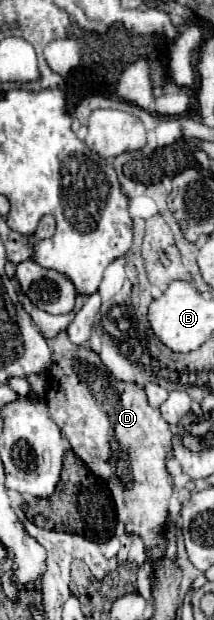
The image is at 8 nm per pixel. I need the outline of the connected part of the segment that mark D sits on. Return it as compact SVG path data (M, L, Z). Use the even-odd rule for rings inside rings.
M65 332L49 340L49 348L53 366L45 402L51 418L69 440L77 458L107 482L119 522L125 524L129 534L143 540L147 562L155 566L165 558L167 550L169 502L173 496L167 456L173 450L173 432L159 410L149 406L145 390L133 382L115 380L95 352L71 344Z

